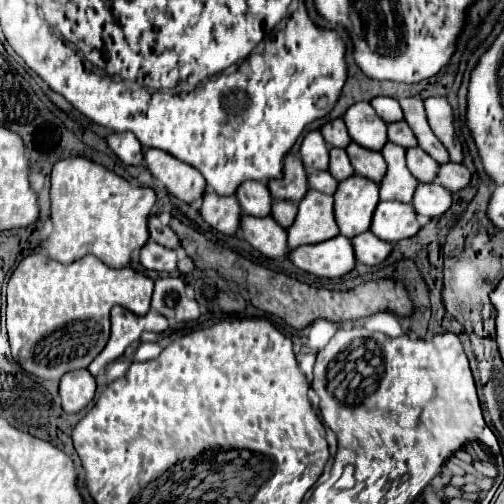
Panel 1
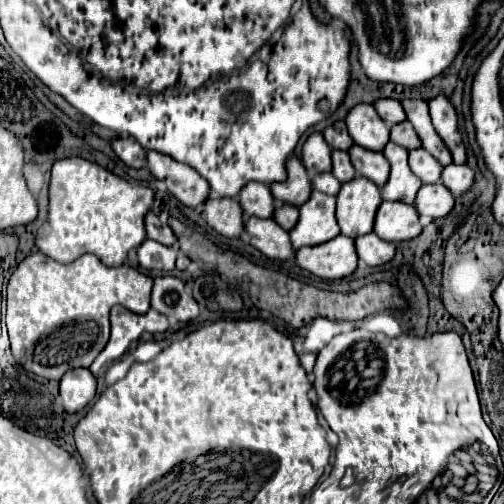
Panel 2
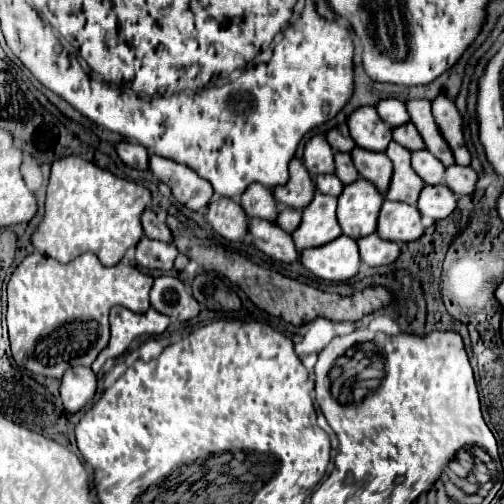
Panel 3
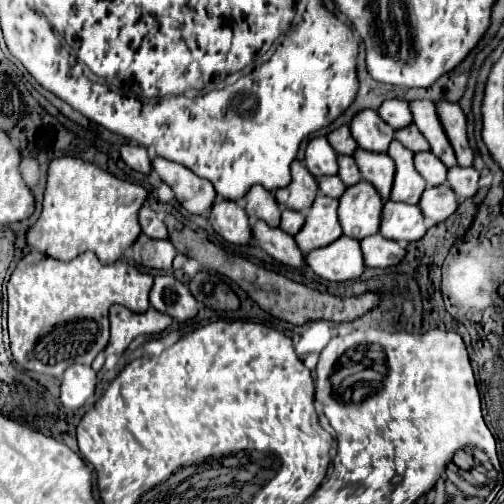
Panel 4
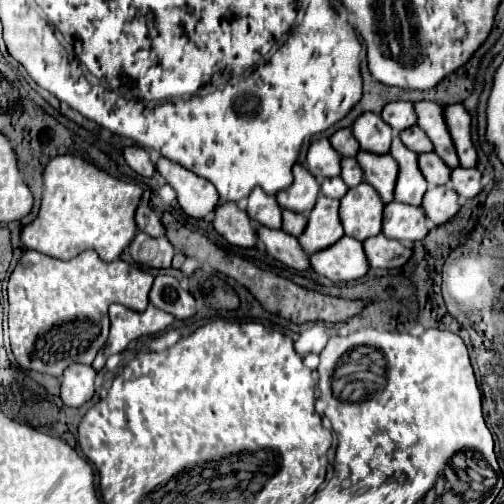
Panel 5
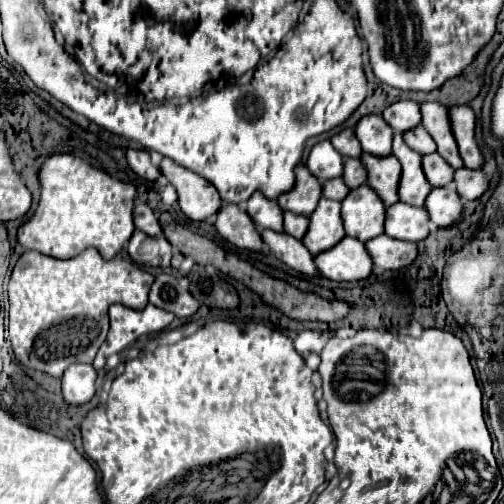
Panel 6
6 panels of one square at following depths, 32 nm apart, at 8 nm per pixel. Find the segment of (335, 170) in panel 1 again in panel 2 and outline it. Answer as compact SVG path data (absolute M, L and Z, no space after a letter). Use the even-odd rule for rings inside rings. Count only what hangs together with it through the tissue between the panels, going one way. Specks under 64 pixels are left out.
M334 150L334 152L332 152L332 174L334 174L340 182L350 182L350 180L356 176L348 152L340 152L340 150Z

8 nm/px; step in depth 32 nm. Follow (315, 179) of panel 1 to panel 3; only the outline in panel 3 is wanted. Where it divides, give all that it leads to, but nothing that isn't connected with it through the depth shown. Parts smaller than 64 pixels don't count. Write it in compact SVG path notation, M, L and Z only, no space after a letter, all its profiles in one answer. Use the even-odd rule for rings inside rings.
M328 174L328 176L316 176L316 188L328 196L340 196L342 190L344 190L344 184L334 176L334 174Z

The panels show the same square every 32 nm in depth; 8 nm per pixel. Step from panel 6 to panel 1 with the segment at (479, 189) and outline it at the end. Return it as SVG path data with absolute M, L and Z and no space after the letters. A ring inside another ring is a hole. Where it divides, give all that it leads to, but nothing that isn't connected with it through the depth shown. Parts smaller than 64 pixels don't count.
M448 162L448 164L440 166L440 176L438 176L436 180L454 194L454 192L464 190L464 188L470 184L472 172L470 172L466 166L462 166L462 164Z

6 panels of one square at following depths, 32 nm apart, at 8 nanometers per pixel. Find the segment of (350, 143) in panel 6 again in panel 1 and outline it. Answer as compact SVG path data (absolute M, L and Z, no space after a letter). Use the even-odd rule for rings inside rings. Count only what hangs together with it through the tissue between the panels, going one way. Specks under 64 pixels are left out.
M340 118L334 120L334 122L328 122L326 126L322 126L320 132L322 132L324 140L334 148L346 148L352 142L348 132L346 132L346 126L344 126L344 122Z

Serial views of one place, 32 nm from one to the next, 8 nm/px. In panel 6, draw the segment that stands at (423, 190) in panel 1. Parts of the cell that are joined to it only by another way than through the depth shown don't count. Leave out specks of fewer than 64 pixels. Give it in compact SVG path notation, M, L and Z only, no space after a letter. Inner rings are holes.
M452 186L434 188L426 200L426 210L432 224L438 228L452 228L462 220L462 200Z

